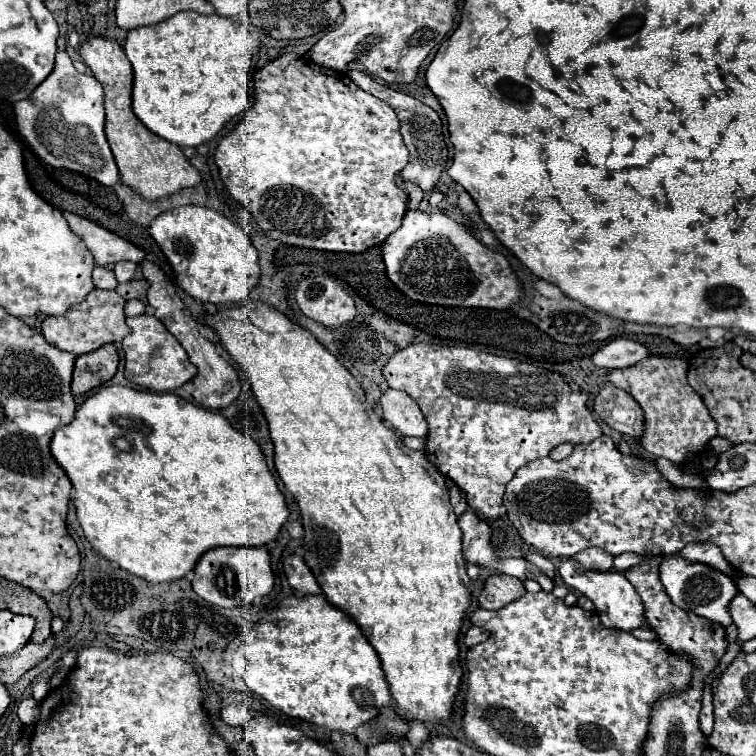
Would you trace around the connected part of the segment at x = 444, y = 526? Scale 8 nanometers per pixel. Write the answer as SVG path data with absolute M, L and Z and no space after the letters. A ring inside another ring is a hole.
M249 301L245 305L235 307L229 311L217 311L217 313L205 313L205 325L215 333L217 341L225 349L225 353L245 369L251 389L255 395L255 401L263 409L263 415L269 425L271 441L275 445L275 469L285 483L287 491L295 495L295 501L301 509L301 521L305 529L303 547L305 547L305 563L313 571L319 587L323 589L323 595L329 603L335 607L347 611L357 625L361 627L363 635L369 639L369 643L375 647L383 671L387 675L387 681L391 685L391 695L399 707L399 715L407 717L409 721L425 721L429 723L449 723L451 705L457 695L459 683L461 683L461 667L459 667L459 647L457 647L457 635L461 631L461 623L465 617L465 611L471 603L469 593L469 575L461 551L461 529L457 527L457 515L453 513L453 507L449 503L449 489L445 487L447 477L441 475L441 471L427 459L423 451L405 451L405 445L401 443L401 435L391 431L391 427L385 423L383 417L377 417L373 405L367 401L365 391L357 383L357 379L337 361L335 355L331 355L315 337L311 331L303 329L301 325L293 323L285 313L275 309L273 305L267 305L259 301Z

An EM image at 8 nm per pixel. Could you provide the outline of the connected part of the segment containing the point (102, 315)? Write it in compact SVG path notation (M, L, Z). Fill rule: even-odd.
M93 289L85 303L73 305L69 311L65 311L63 315L51 315L41 323L41 333L45 335L45 339L59 347L65 349L73 355L85 355L91 353L95 349L99 349L105 343L119 343L123 341L123 337L129 333L129 327L125 325L125 313L123 313L123 305L125 299L119 297L115 291L101 291L101 289Z

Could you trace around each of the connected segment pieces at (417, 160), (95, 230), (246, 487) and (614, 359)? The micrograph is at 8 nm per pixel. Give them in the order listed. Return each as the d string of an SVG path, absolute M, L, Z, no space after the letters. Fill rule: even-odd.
M347 71L347 75L357 87L361 87L363 91L375 95L377 99L381 99L381 101L385 101L387 105L393 107L393 111L399 115L401 135L403 135L403 141L409 149L409 163L401 171L401 175L405 179L409 179L411 183L419 185L423 191L433 189L437 185L439 177L441 177L441 171L443 171L445 163L447 163L447 145L443 141L443 133L441 133L443 123L441 123L439 115L431 107L427 107L425 103L421 103L421 101L417 101L417 99L413 99L405 93L399 93L399 91L387 87L387 85L381 85L379 81L375 81L371 75L367 75L363 71Z
M63 213L63 215L69 223L69 229L85 241L85 245L91 251L97 265L113 265L119 261L139 263L145 257L145 253L141 249L127 243L119 235L99 227L97 223L83 219L75 213Z
M109 385L109 387L101 387L97 393L89 395L81 407L75 411L75 417L69 425L61 427L55 431L53 439L51 439L51 455L57 461L57 465L67 473L73 489L75 489L75 511L77 511L77 519L81 523L81 529L85 533L85 539L91 543L91 547L95 551L99 551L101 555L105 555L109 561L115 561L121 569L149 581L149 583L163 583L163 581L175 581L185 577L193 567L193 591L217 605L217 607L241 607L241 605L249 605L255 597L263 597L273 589L273 571L271 571L271 557L263 547L257 545L265 545L269 541L273 541L279 533L279 529L283 527L283 523L289 517L287 505L285 505L285 497L279 491L265 459L263 453L259 449L259 445L245 433L237 431L231 427L231 423L219 415L213 413L209 409L197 407L185 399L181 399L175 393L151 393L151 391L139 391L133 387L123 387L123 385Z
M613 339L593 355L593 365L601 367L601 369L609 369L609 371L627 369L627 367L639 363L641 359L645 359L647 355L649 355L649 351L637 341Z

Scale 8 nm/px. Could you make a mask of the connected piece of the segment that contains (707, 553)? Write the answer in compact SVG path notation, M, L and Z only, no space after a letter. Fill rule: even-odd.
M705 541L705 543L689 543L687 547L681 549L681 555L687 557L689 561L701 561L705 565L717 567L721 571L725 571L731 577L737 577L737 571L719 555L715 553L715 549L719 549L713 541Z

